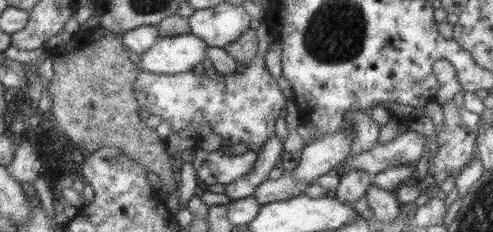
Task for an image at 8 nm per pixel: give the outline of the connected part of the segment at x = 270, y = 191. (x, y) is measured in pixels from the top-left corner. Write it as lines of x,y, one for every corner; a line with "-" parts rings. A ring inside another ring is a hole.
282,170
277,179
267,179
254,190
253,197
258,205
266,205
274,201
290,200
296,195
304,193
308,184
297,182
288,170

